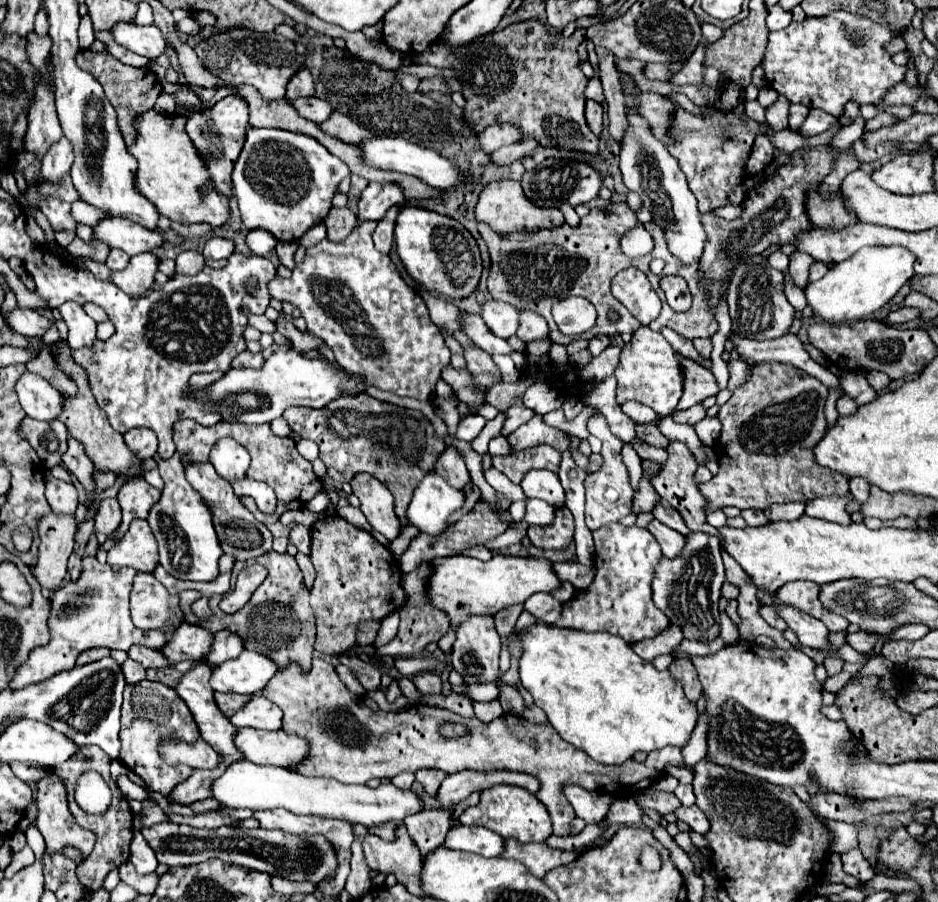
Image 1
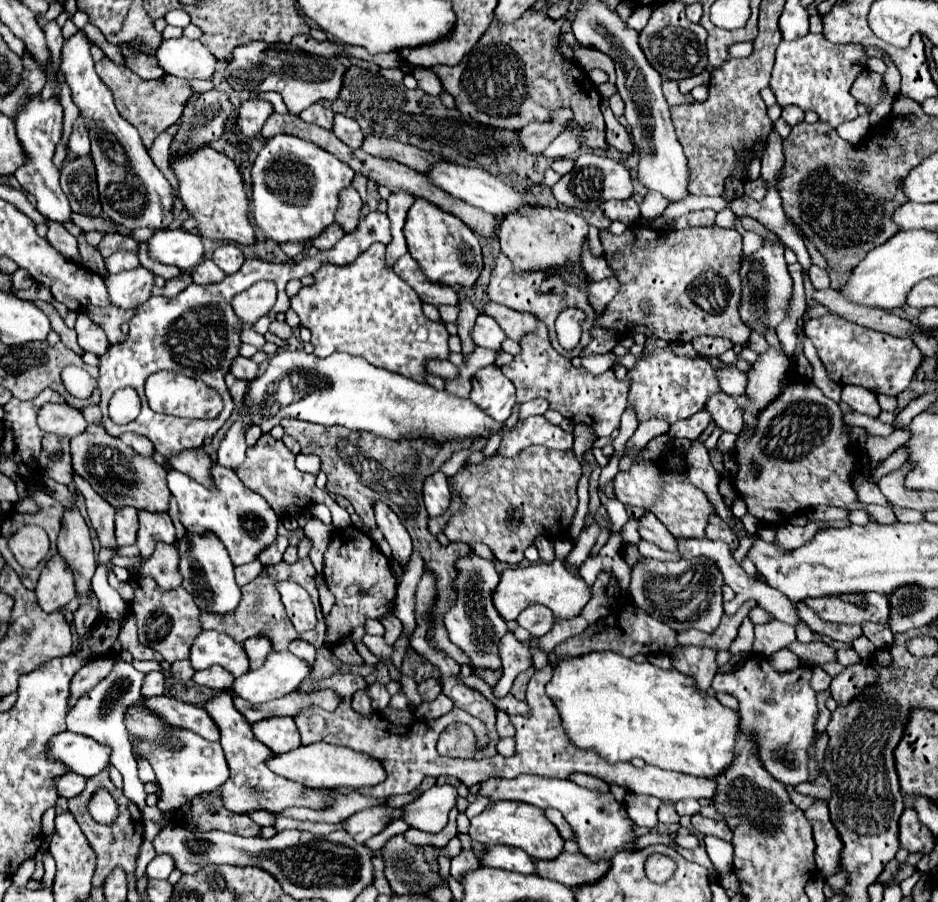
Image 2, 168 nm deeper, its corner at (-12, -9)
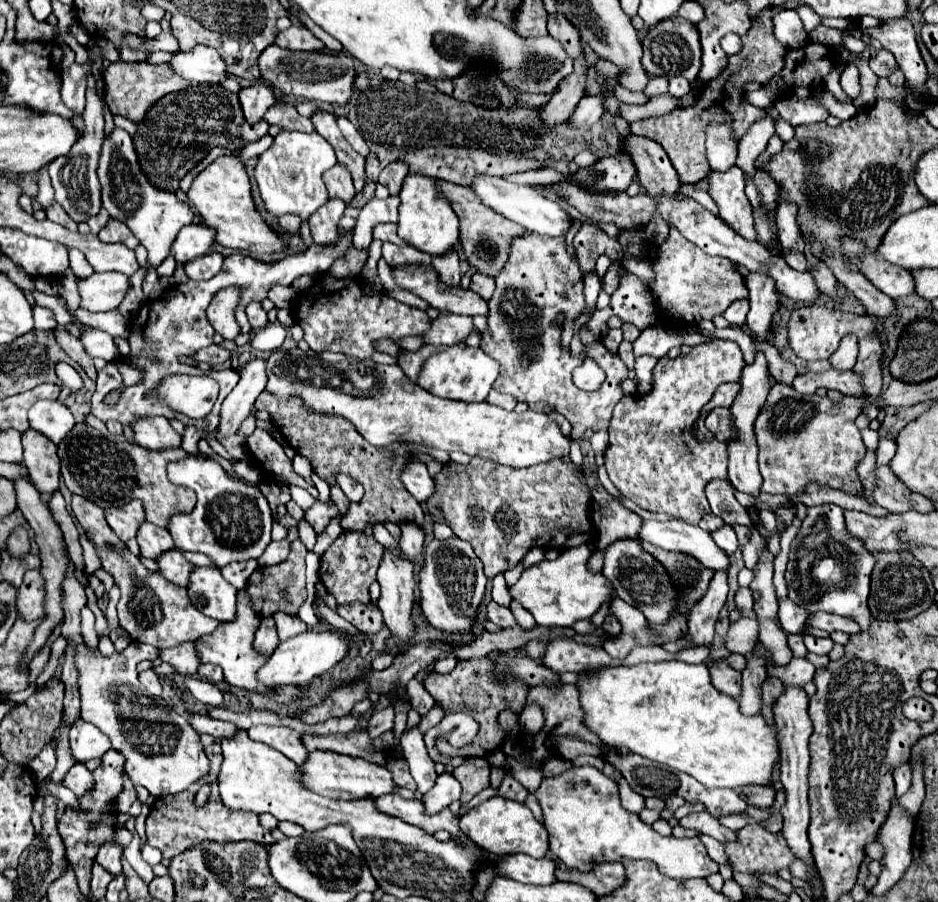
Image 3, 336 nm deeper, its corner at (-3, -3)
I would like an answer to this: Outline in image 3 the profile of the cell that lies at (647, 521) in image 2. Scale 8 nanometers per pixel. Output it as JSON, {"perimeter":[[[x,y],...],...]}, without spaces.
{"perimeter":[[[597,484],[597,488],[591,492],[593,500],[599,502],[603,510],[603,522],[599,524],[599,540],[597,548],[607,548],[615,540],[637,540],[639,530],[643,526],[643,518],[635,512],[629,512],[621,504],[609,506],[609,494],[607,490]]]}

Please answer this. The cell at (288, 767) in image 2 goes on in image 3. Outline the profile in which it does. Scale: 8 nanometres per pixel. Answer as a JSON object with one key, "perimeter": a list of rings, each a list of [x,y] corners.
{"perimeter":[[[313,750],[305,758],[303,764],[299,764],[299,782],[325,796],[325,798],[343,798],[343,800],[353,800],[353,798],[377,798],[383,794],[391,794],[395,788],[395,782],[391,780],[391,774],[387,768],[367,762],[357,756],[347,756],[339,754],[333,750]]]}

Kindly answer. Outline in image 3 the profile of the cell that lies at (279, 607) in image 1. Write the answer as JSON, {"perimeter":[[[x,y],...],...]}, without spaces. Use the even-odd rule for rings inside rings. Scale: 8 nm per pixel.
{"perimeter":[[[295,540],[291,544],[291,554],[287,560],[283,560],[281,564],[275,566],[259,566],[247,580],[245,584],[245,594],[251,598],[251,606],[253,610],[263,616],[263,618],[271,618],[277,612],[287,612],[289,616],[295,616],[299,606],[307,600],[307,588],[305,588],[305,556],[307,556],[307,548],[303,546],[301,540]],[[287,590],[289,600],[283,602],[279,598],[279,592]]]}

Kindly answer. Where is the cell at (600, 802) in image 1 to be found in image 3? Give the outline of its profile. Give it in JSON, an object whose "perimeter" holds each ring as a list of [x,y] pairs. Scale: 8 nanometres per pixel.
{"perimeter":[[[593,766],[583,768],[571,768],[569,772],[563,772],[555,778],[543,778],[541,786],[535,790],[535,798],[539,800],[545,816],[545,828],[549,832],[549,860],[561,860],[569,868],[577,868],[581,872],[587,872],[591,864],[595,862],[615,862],[621,858],[633,858],[633,860],[651,860],[659,866],[659,870],[671,878],[707,878],[709,874],[715,874],[719,870],[719,864],[713,862],[699,838],[675,838],[675,836],[659,836],[651,826],[643,824],[637,814],[627,812],[619,802],[619,788],[617,784],[607,778],[603,772],[599,772]]]}

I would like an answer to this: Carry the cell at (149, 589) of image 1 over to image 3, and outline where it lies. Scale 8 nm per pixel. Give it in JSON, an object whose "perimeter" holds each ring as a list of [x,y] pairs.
{"perimeter":[[[73,494],[71,506],[73,506],[73,514],[79,520],[79,524],[83,526],[87,538],[95,544],[95,550],[103,564],[103,570],[107,570],[115,578],[115,584],[121,588],[121,600],[117,604],[119,624],[131,634],[131,638],[135,642],[151,644],[151,646],[163,650],[163,648],[173,648],[183,642],[193,642],[195,638],[209,634],[217,628],[217,624],[219,624],[217,620],[203,616],[187,600],[185,588],[167,582],[161,574],[147,570],[139,562],[137,556],[133,556],[131,552],[127,554],[125,542],[121,542],[119,536],[115,536],[115,532],[111,532],[107,520],[105,520],[103,508],[99,508],[97,504],[93,504],[87,498],[77,496],[77,494]]]}

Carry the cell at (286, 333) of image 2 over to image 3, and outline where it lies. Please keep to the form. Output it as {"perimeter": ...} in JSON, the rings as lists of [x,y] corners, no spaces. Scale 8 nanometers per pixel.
{"perimeter":[[[251,302],[251,304],[247,306],[247,318],[249,318],[253,330],[261,330],[261,328],[265,328],[265,326],[269,324],[267,312],[263,310],[263,306],[261,306],[259,302]]]}

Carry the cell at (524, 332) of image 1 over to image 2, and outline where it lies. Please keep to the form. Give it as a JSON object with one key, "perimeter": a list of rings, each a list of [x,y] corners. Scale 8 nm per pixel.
{"perimeter":[[[488,302],[488,306],[482,308],[482,314],[494,318],[500,328],[504,330],[504,334],[512,340],[520,340],[524,334],[528,334],[530,330],[536,328],[536,316],[534,314],[524,314],[524,312],[516,312],[510,310],[506,306],[500,306],[496,302]]]}

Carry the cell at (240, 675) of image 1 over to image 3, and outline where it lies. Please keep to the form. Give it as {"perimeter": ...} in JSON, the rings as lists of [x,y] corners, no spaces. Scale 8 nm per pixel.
{"perimeter":[[[307,630],[299,636],[293,636],[291,640],[281,642],[269,660],[259,668],[257,680],[265,684],[267,688],[279,688],[285,684],[307,684],[311,678],[327,672],[331,666],[335,666],[343,656],[347,654],[347,644],[337,632],[325,632],[325,630]]]}

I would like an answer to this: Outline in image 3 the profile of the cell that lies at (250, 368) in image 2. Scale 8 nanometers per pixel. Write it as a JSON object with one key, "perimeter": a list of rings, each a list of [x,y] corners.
{"perimeter":[[[211,344],[203,350],[199,350],[199,356],[195,356],[197,362],[207,362],[207,364],[225,364],[231,360],[231,350],[219,346],[219,344]]]}

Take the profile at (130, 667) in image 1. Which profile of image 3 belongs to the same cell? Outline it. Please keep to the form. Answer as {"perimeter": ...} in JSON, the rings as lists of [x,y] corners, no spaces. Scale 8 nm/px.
{"perimeter":[[[153,670],[141,672],[141,674],[139,674],[139,682],[149,690],[149,694],[161,696],[161,682],[159,682],[159,678],[157,678],[157,674],[155,674]]]}

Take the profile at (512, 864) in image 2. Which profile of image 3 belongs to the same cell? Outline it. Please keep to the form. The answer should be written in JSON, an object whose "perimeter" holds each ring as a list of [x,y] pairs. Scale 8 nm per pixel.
{"perimeter":[[[507,854],[497,862],[497,872],[525,884],[555,882],[555,862],[549,858],[531,858],[527,854]]]}

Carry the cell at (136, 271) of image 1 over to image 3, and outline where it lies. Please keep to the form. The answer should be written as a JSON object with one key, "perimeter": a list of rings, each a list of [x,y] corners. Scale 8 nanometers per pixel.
{"perimeter":[[[93,272],[89,278],[79,280],[81,308],[89,312],[115,310],[129,290],[129,276],[121,272]]]}

